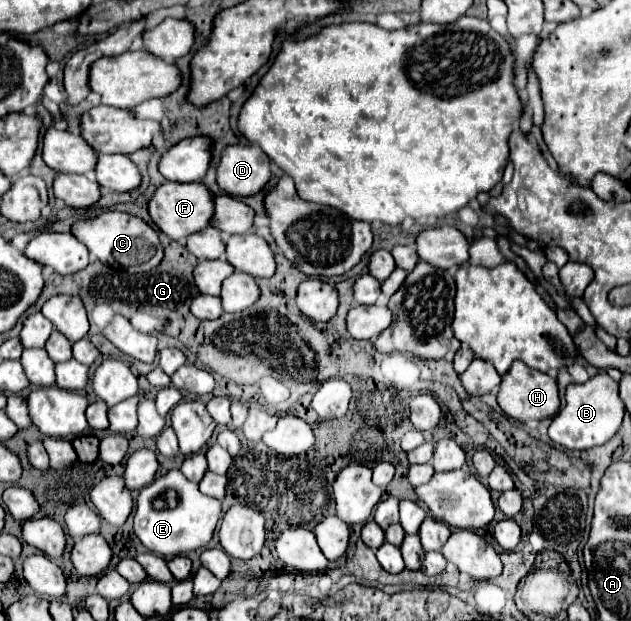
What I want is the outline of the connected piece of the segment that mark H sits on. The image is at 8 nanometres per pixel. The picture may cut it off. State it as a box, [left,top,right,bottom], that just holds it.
[498,362,560,422]

